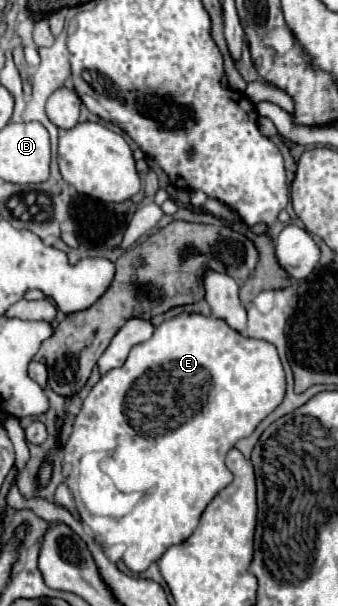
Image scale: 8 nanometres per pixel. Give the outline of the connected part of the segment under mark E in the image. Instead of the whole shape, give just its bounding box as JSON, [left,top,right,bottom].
[62,314,286,574]

